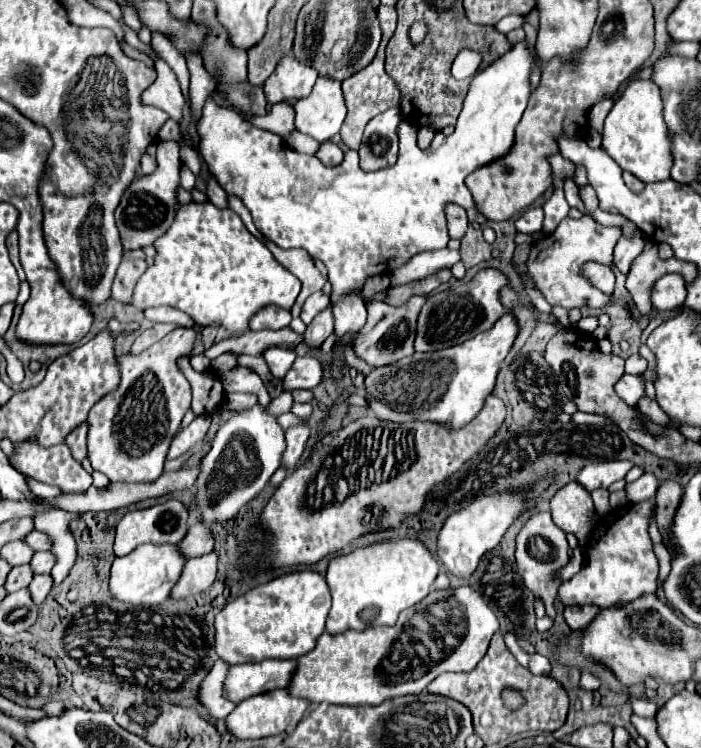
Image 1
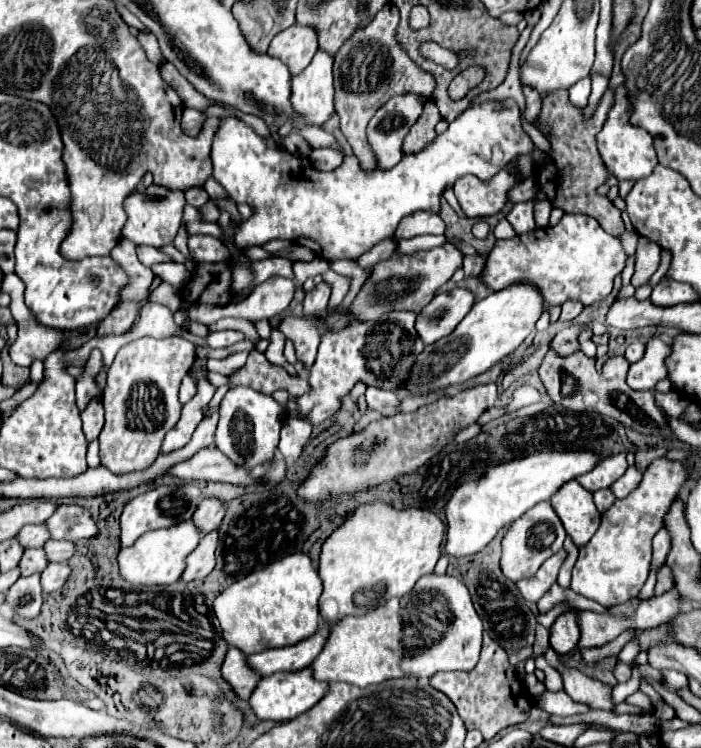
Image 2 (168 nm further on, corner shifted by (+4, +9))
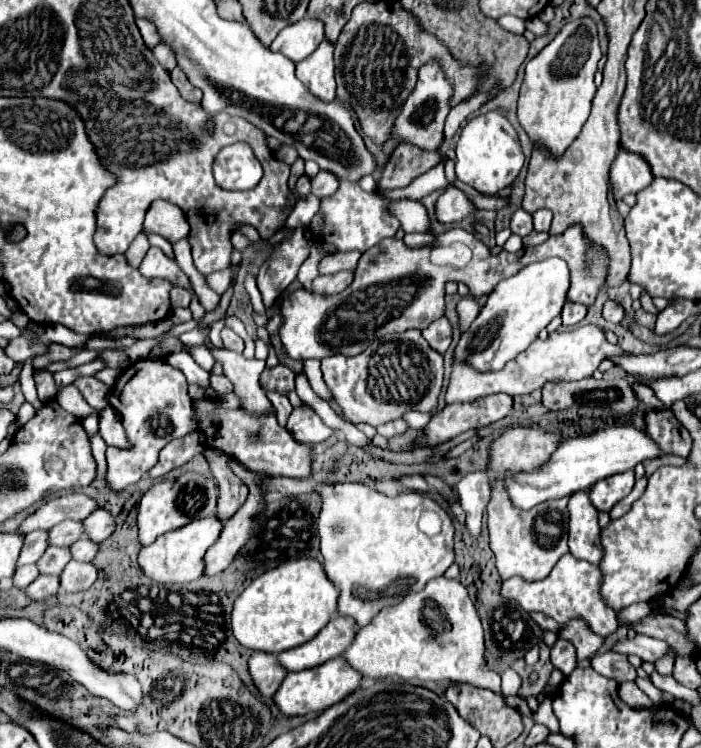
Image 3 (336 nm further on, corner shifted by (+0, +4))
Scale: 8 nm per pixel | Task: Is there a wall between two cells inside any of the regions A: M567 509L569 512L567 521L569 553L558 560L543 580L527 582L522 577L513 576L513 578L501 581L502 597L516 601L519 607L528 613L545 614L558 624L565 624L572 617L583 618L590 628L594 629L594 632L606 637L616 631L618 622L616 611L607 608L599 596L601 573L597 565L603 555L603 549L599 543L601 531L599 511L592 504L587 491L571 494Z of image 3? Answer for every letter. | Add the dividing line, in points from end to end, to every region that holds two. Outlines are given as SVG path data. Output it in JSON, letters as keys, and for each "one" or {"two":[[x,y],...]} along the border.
{"A":{"two":[[569,553],[583,559],[596,565]]}}

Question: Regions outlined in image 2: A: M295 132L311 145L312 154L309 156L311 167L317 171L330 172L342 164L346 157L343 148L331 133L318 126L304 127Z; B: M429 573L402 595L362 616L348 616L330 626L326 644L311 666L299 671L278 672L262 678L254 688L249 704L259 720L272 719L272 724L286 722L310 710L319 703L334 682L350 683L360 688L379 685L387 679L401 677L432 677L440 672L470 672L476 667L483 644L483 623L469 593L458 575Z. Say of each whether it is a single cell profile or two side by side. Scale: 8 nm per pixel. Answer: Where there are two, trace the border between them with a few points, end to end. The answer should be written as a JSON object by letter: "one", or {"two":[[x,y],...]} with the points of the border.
{"A":{"two":[[312,149],[332,147],[343,157]]},"B":{"two":[[311,666],[311,673],[315,678],[329,683]]}}

